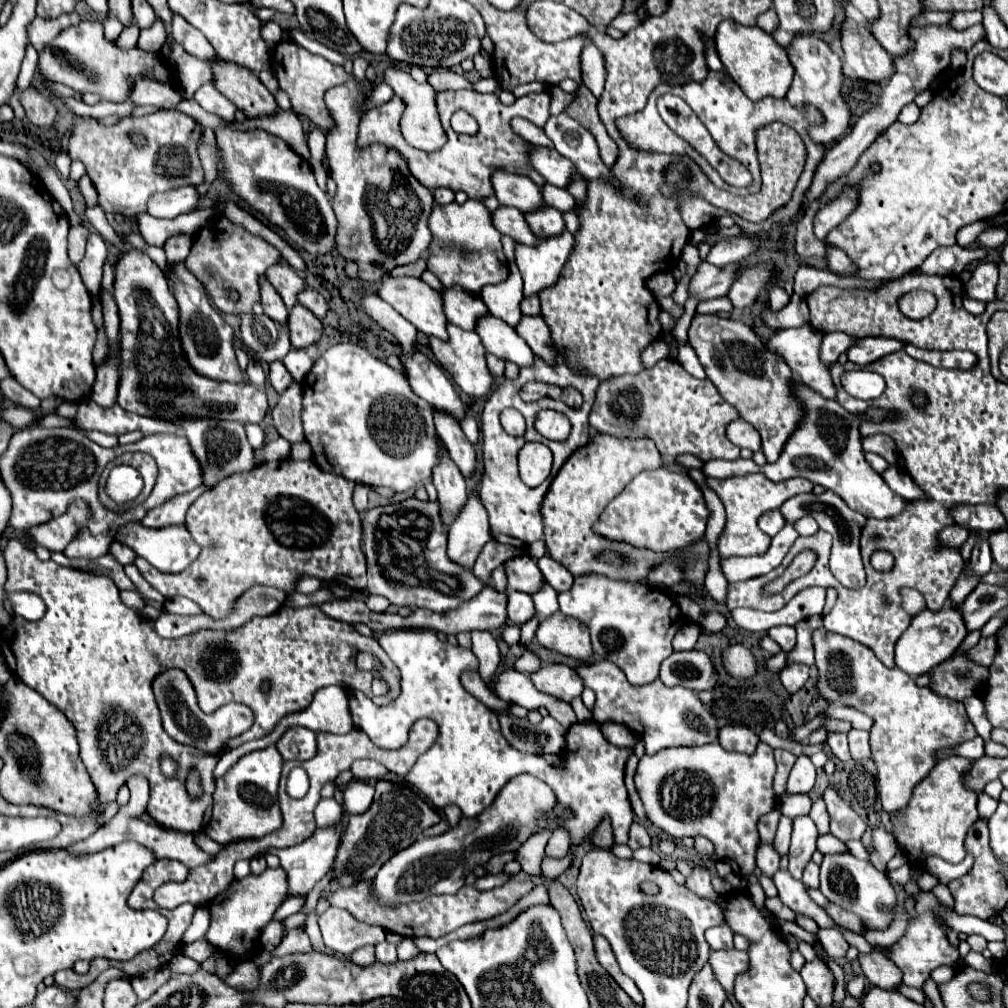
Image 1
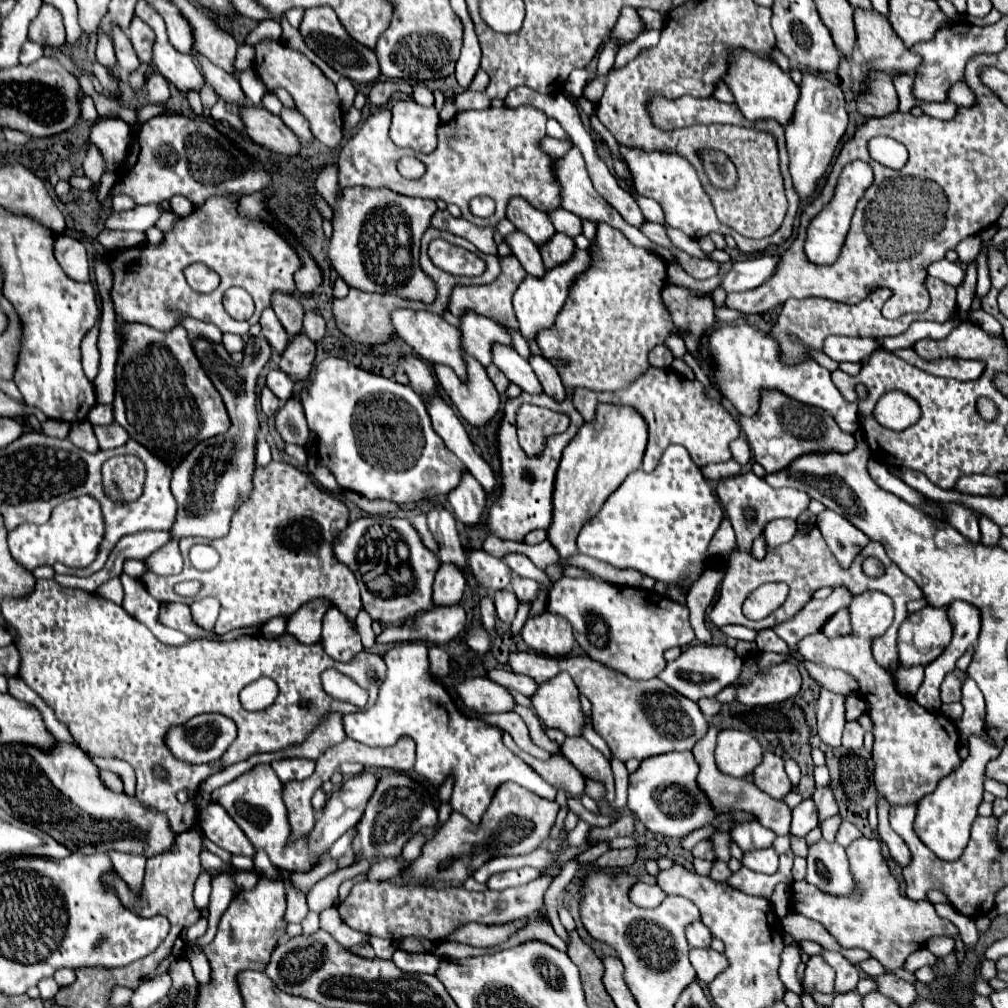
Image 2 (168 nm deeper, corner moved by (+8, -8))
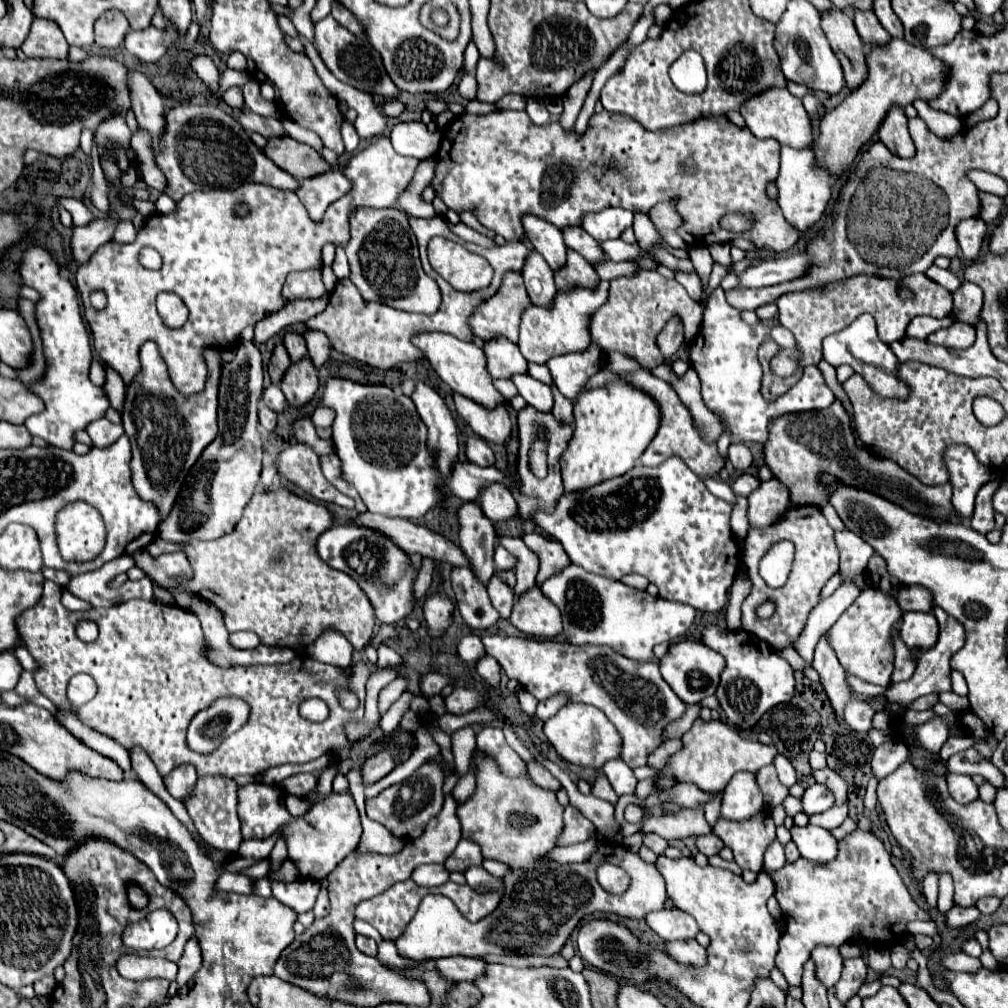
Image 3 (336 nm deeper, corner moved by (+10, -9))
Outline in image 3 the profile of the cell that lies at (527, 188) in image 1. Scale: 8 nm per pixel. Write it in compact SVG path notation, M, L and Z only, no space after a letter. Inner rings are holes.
M529 214L521 220L525 226L525 234L527 234L529 242L533 244L533 248L543 254L543 258L547 260L547 264L553 270L561 268L565 264L565 250L567 250L561 230L557 230L557 226L553 226L551 222L533 218Z

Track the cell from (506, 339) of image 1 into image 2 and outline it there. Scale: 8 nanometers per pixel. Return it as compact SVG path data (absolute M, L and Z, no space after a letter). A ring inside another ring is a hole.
M495 345L493 363L505 373L505 377L511 383L519 385L525 393L529 393L529 395L543 393L543 387L541 387L535 371L531 369L529 361L519 357L519 353L515 349L507 349L505 345Z

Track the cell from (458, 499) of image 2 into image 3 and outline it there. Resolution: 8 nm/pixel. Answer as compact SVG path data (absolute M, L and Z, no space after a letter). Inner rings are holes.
M463 502L457 510L459 518L459 544L467 558L471 560L471 568L481 582L489 582L495 574L493 550L497 544L497 534L493 522L485 518L481 506L477 502Z

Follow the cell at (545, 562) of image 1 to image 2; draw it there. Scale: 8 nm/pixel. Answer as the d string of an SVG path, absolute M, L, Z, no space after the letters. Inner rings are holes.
M507 553L507 555L503 555L503 561L507 563L507 567L509 567L513 573L517 573L517 575L521 575L521 577L531 577L531 579L535 579L537 583L541 583L541 585L545 585L545 587L551 587L545 571L537 569L523 553Z

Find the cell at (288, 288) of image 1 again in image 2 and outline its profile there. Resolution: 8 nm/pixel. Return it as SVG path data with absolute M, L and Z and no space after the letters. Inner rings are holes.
M275 293L275 301L273 301L273 311L277 313L279 321L283 323L287 335L293 339L295 335L299 335L303 331L303 307L295 297L287 297L283 293Z

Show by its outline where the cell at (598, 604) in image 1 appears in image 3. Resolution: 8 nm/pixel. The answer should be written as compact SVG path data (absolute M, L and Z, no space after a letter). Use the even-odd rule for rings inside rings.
M575 564L545 580L541 592L561 610L563 634L567 642L577 646L609 646L635 662L659 662L653 654L653 648L659 642L673 642L681 638L697 614L693 606L671 602L661 596L651 596L645 590L591 574Z

